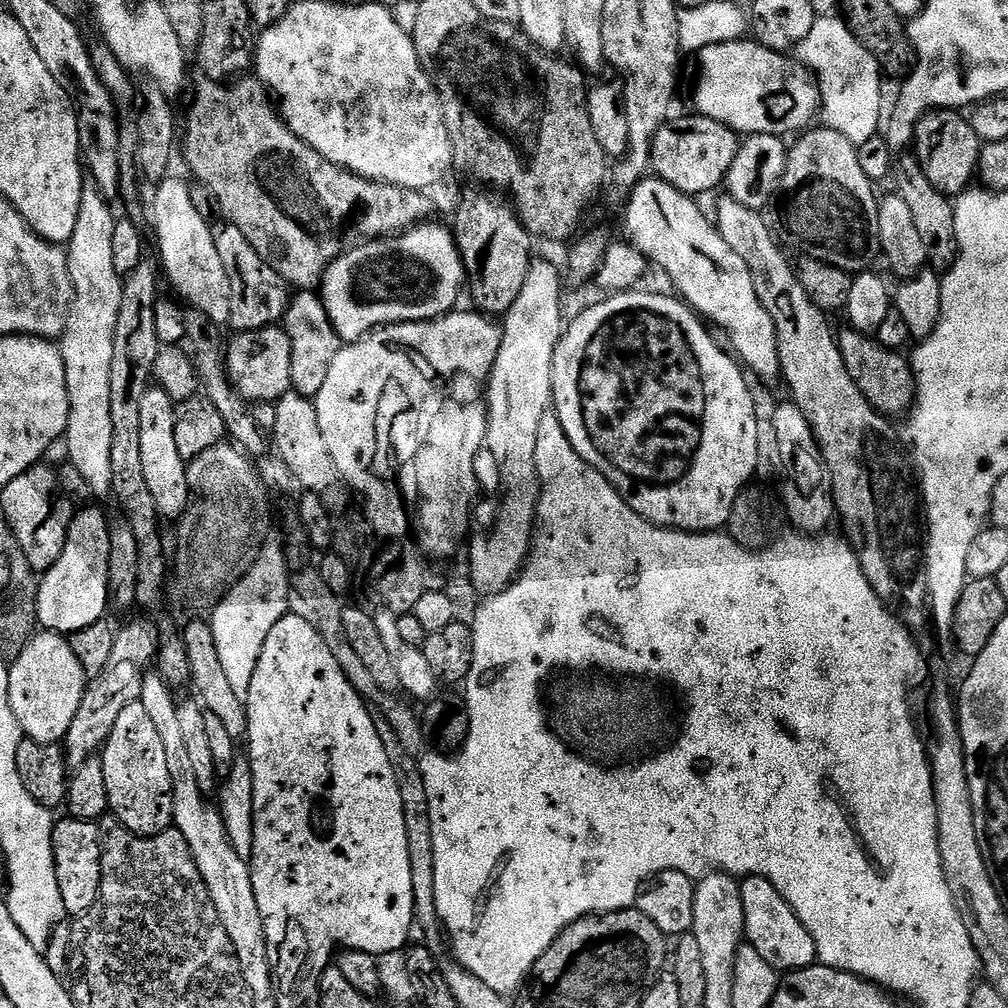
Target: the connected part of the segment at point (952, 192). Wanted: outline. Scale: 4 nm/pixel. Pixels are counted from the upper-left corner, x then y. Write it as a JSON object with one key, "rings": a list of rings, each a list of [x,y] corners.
{"rings":[[[956,110],[927,112],[916,124],[914,133],[914,155],[922,166],[926,178],[934,182],[939,192],[955,198],[969,191],[971,180],[975,181],[980,166],[982,141],[974,134],[974,126],[967,115]]]}

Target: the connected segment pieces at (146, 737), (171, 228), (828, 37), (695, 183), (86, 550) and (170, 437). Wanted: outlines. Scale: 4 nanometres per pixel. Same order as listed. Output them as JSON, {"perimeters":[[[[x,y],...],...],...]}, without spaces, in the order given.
{"perimeters":[[[[139,699],[130,702],[130,706],[125,706],[122,714],[118,714],[118,722],[114,722],[114,730],[110,730],[108,741],[102,749],[102,770],[106,770],[108,812],[120,820],[126,830],[136,836],[157,836],[173,827],[174,798],[170,770],[166,766],[166,749],[162,746],[162,738],[158,735],[158,729],[155,728],[146,706],[142,706]]],[[[165,178],[159,181],[155,185],[156,197],[153,198],[152,204],[150,200],[150,224],[152,220],[153,226],[156,227],[156,244],[160,247],[159,263],[162,265],[163,275],[167,283],[169,280],[176,287],[175,295],[185,305],[191,306],[199,314],[207,314],[218,325],[227,325],[232,313],[232,291],[230,278],[226,278],[226,266],[222,266],[222,258],[214,244],[212,224],[206,218],[202,218],[198,206],[194,206],[189,181],[172,179]]],[[[817,15],[810,34],[806,34],[806,38],[802,38],[802,42],[796,45],[794,56],[809,72],[814,74],[814,79],[820,89],[823,127],[838,130],[838,134],[850,138],[850,142],[857,146],[878,135],[882,128],[882,112],[880,116],[881,61],[870,50],[866,50],[862,42],[858,42],[858,38],[849,30],[848,23],[843,18],[839,15]]],[[[691,114],[669,119],[659,128],[652,143],[651,169],[659,179],[674,186],[679,192],[699,196],[717,188],[733,165],[741,146],[739,133],[709,116]]],[[[84,508],[72,517],[72,525],[62,550],[62,558],[49,572],[40,576],[38,590],[39,627],[49,632],[71,634],[94,626],[105,619],[108,607],[108,575],[110,574],[110,520],[100,508]]],[[[152,386],[146,394],[142,394],[142,411],[139,420],[142,471],[144,471],[150,494],[154,498],[154,506],[158,506],[160,515],[164,518],[183,516],[190,503],[188,464],[182,458],[182,454],[178,454],[178,446],[174,443],[175,417],[176,404],[166,390]]]]}

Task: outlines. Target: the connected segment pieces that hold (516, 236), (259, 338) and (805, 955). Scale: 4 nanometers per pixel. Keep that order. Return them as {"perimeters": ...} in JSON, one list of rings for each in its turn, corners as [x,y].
{"perimeters":[[[[475,187],[461,198],[456,208],[456,221],[450,224],[450,228],[456,237],[460,257],[464,260],[466,280],[470,292],[472,288],[472,300],[477,304],[473,305],[489,318],[502,318],[510,306],[514,306],[518,294],[522,294],[526,274],[534,259],[534,237],[524,229],[515,207],[507,199],[483,187]]],[[[280,326],[235,333],[226,344],[228,376],[232,385],[249,402],[280,400],[292,391],[291,350],[290,338]]],[[[745,876],[740,880],[740,889],[742,890],[744,934],[747,943],[752,944],[754,950],[758,950],[758,954],[762,954],[762,958],[766,958],[766,962],[770,962],[772,968],[785,973],[817,963],[816,943],[814,938],[810,938],[810,930],[806,930],[806,926],[802,926],[798,914],[794,914],[794,910],[786,902],[786,898],[782,898],[782,894],[778,894],[778,890],[771,882],[761,876]]]]}

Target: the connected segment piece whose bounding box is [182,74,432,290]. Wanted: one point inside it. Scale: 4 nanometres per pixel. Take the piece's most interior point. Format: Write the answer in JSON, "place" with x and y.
{"place":[297,208]}

